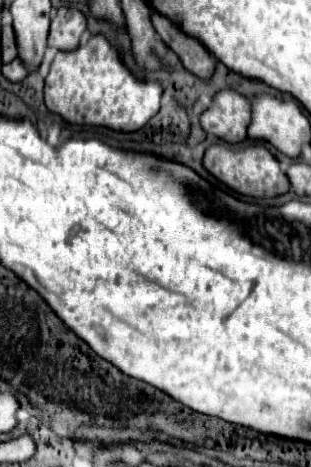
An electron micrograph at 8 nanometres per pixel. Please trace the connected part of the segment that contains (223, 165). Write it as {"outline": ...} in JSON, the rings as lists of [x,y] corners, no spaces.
{"outline":[[[214,144],[212,152],[206,152],[204,156],[206,156],[204,168],[210,174],[216,174],[214,178],[218,178],[222,184],[226,184],[230,190],[234,190],[238,194],[252,196],[252,198],[272,198],[272,196],[286,194],[290,188],[286,174],[280,172],[278,162],[262,144],[254,144],[244,150],[232,150],[222,144]]]}

